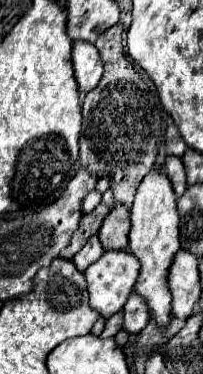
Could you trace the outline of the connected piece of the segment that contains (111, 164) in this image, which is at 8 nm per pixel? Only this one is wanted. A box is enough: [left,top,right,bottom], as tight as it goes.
[80,25,162,207]

